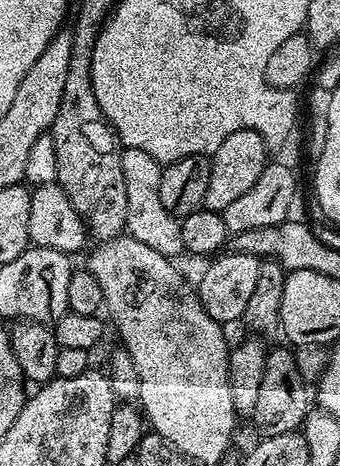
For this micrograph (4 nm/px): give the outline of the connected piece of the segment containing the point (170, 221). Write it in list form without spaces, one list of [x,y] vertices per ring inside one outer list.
[[[124,148],[121,151],[122,179],[126,181],[126,222],[127,235],[133,236],[138,242],[150,246],[150,250],[158,250],[158,254],[176,258],[184,252],[182,246],[182,230],[180,220],[162,206],[162,194],[158,194],[158,186],[162,186],[164,169],[157,160],[150,158],[146,150]]]

